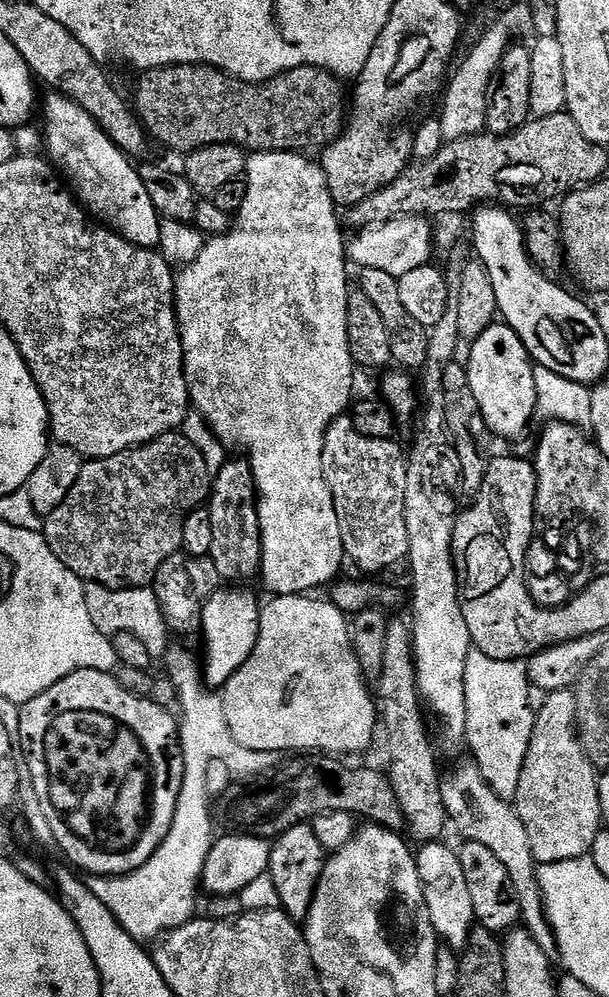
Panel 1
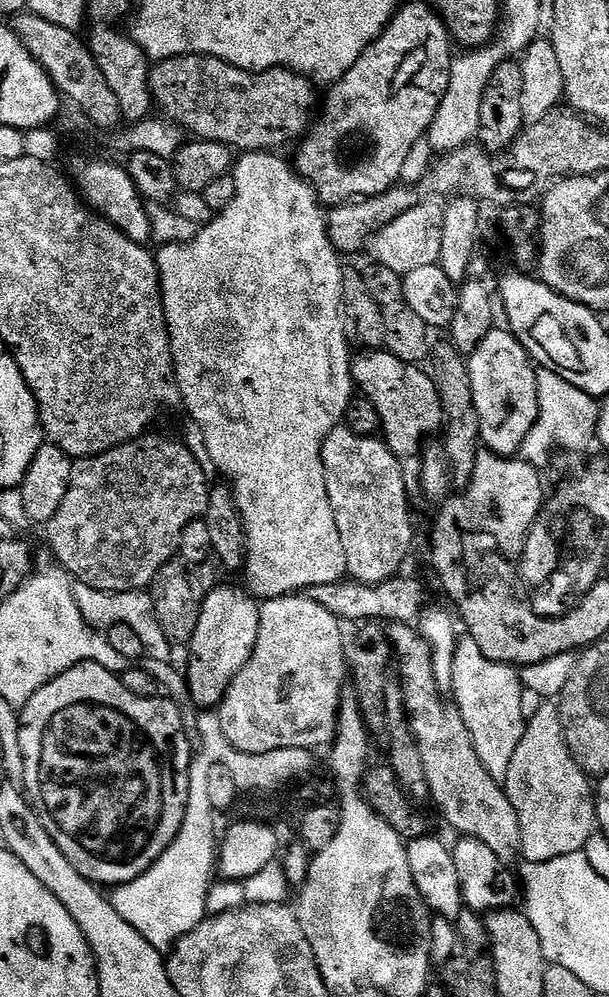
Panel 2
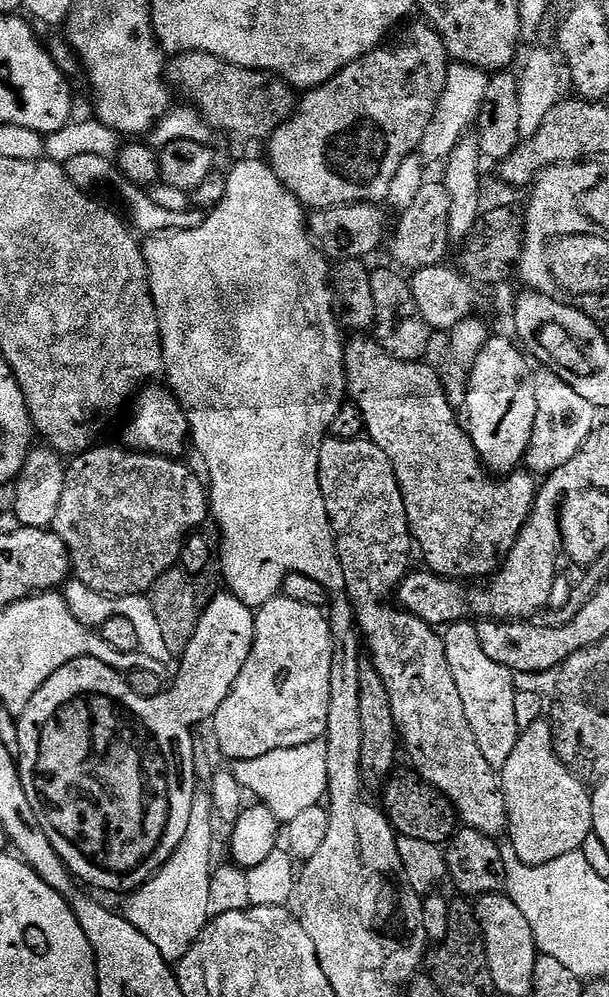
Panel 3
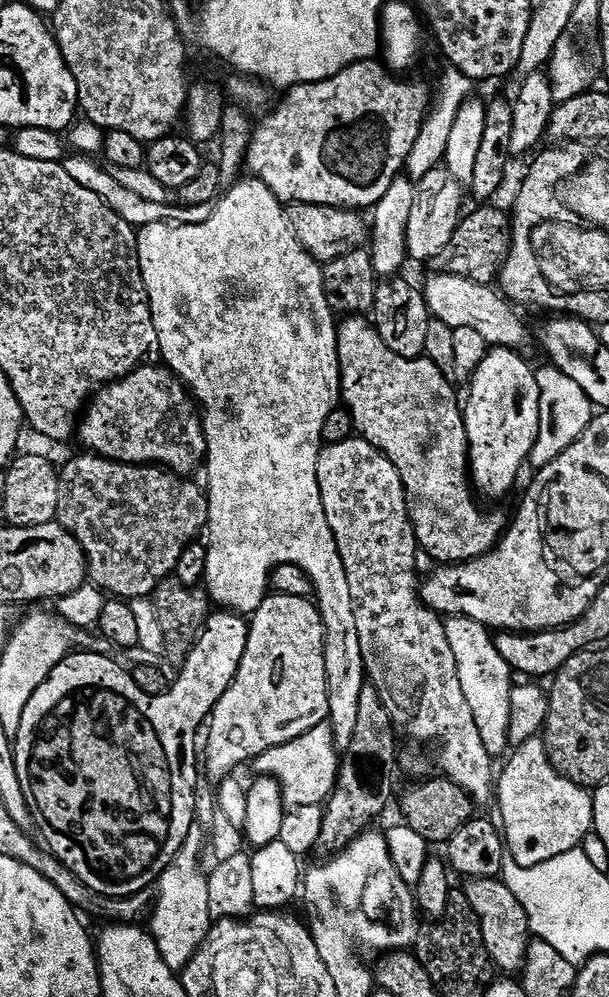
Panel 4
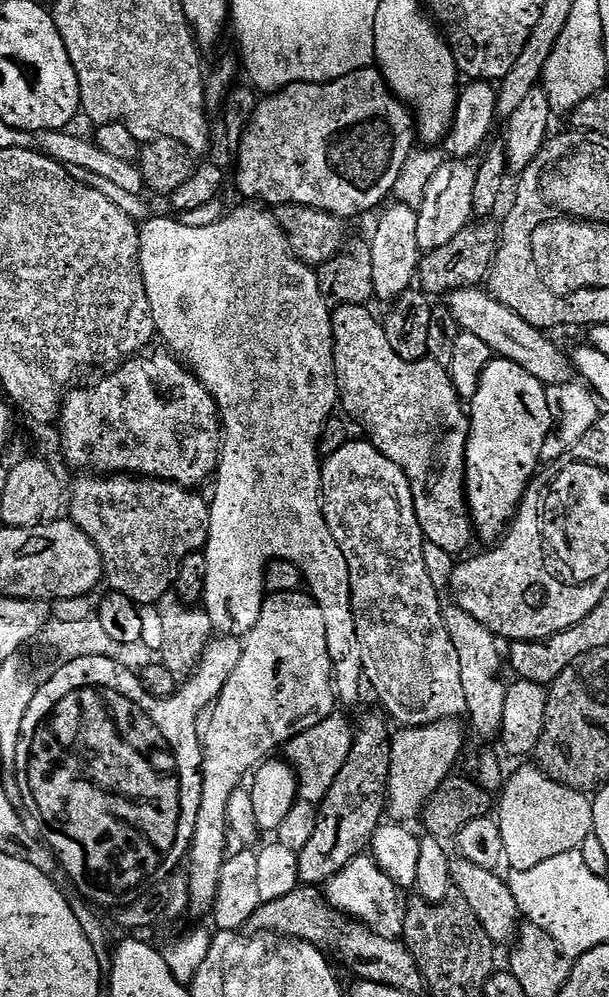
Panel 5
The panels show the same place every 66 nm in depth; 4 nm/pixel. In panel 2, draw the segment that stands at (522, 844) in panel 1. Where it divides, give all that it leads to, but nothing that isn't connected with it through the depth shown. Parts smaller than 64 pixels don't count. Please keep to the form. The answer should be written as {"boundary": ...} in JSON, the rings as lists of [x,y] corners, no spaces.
{"boundary":[[[392,622],[386,631],[394,653],[395,671],[396,668],[400,671],[407,722],[420,752],[431,803],[436,803],[437,810],[456,834],[478,838],[478,842],[486,842],[498,858],[511,861],[520,846],[518,814],[504,792],[503,783],[490,778],[486,766],[482,766],[472,745],[470,730],[466,730],[466,722],[462,722],[455,703],[448,701],[447,704],[440,697],[442,684],[434,674],[432,647],[411,623]]]}

